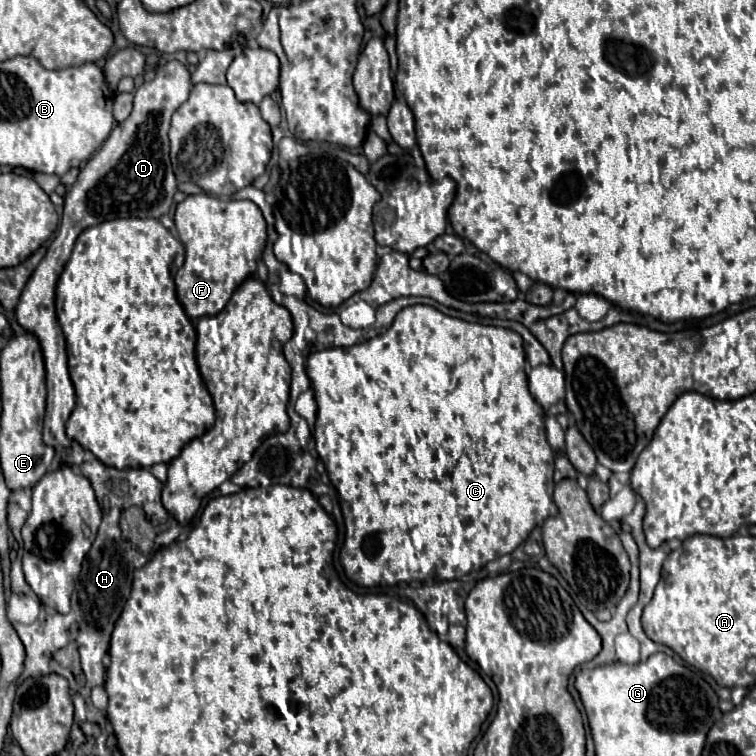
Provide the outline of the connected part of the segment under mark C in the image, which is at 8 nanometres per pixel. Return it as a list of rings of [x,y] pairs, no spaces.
[[[407,306],[407,308],[403,308],[403,310],[401,310],[401,312],[399,312],[399,314],[397,314],[397,316],[395,316],[395,320],[393,320],[393,324],[391,324],[391,328],[389,328],[389,330],[387,330],[387,332],[383,332],[383,334],[379,334],[379,336],[377,336],[377,338],[371,338],[371,340],[367,340],[367,342],[361,342],[361,344],[355,344],[355,346],[349,346],[349,348],[327,348],[327,350],[321,350],[321,352],[315,352],[315,354],[311,354],[311,356],[309,356],[309,360],[307,360],[307,376],[309,376],[309,380],[311,380],[311,388],[313,388],[313,392],[315,392],[315,402],[317,402],[317,420],[315,420],[315,426],[313,426],[313,436],[315,436],[315,442],[317,442],[317,446],[315,446],[315,448],[317,448],[317,452],[319,452],[319,458],[321,458],[321,460],[323,460],[323,464],[325,464],[325,468],[327,468],[327,474],[329,474],[329,480],[331,480],[331,484],[333,484],[333,486],[335,486],[335,490],[337,490],[337,486],[339,486],[339,492],[337,492],[337,494],[339,494],[339,502],[341,502],[341,512],[343,512],[343,520],[345,520],[345,542],[343,542],[343,548],[341,548],[341,554],[339,554],[339,560],[341,560],[341,564],[343,564],[343,568],[345,568],[345,574],[347,574],[347,578],[349,578],[349,580],[353,580],[353,582],[355,582],[355,584],[359,584],[359,586],[385,586],[385,584],[389,584],[389,586],[393,586],[393,584],[401,584],[401,582],[411,582],[411,580],[429,580],[429,578],[443,578],[443,580],[455,580],[455,578],[461,578],[461,576],[465,576],[465,574],[469,574],[469,572],[471,572],[471,570],[479,570],[479,568],[481,568],[481,566],[485,566],[485,564],[487,564],[487,562],[491,562],[491,560],[495,560],[495,558],[499,558],[499,556],[503,556],[503,554],[511,554],[511,552],[513,552],[513,550],[515,550],[515,548],[517,548],[517,546],[519,546],[519,544],[521,544],[521,542],[525,542],[525,538],[527,538],[527,536],[529,536],[529,532],[531,532],[531,530],[533,530],[533,528],[535,528],[535,526],[537,526],[537,524],[541,524],[541,522],[543,522],[543,520],[545,520],[545,518],[549,518],[549,516],[553,516],[553,514],[555,514],[555,512],[557,512],[557,506],[555,506],[555,504],[553,504],[553,498],[551,498],[551,488],[549,488],[549,486],[551,486],[551,484],[553,484],[553,482],[551,482],[551,480],[553,480],[553,470],[555,470],[555,452],[553,452],[553,448],[551,448],[551,446],[549,446],[549,442],[547,442],[547,438],[545,438],[545,422],[543,422],[543,416],[545,416],[545,410],[543,410],[543,408],[541,408],[541,406],[539,406],[539,404],[537,404],[537,402],[535,402],[535,398],[531,398],[531,392],[529,392],[529,386],[527,386],[527,374],[525,374],[525,350],[523,350],[523,338],[521,338],[521,336],[519,336],[519,334],[517,334],[517,332],[513,332],[513,330],[507,330],[507,328],[497,328],[497,326],[483,326],[483,324],[473,324],[473,322],[465,322],[465,320],[459,320],[459,318],[451,318],[451,316],[445,316],[445,314],[441,314],[441,312],[439,312],[439,310],[437,310],[437,308],[433,308],[433,306]]]

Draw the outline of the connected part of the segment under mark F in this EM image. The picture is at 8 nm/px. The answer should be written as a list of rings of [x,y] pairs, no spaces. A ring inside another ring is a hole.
[[[197,194],[177,204],[175,226],[187,252],[185,264],[175,274],[177,298],[191,320],[217,316],[233,292],[257,272],[257,260],[267,244],[263,214],[249,200],[217,200]]]

